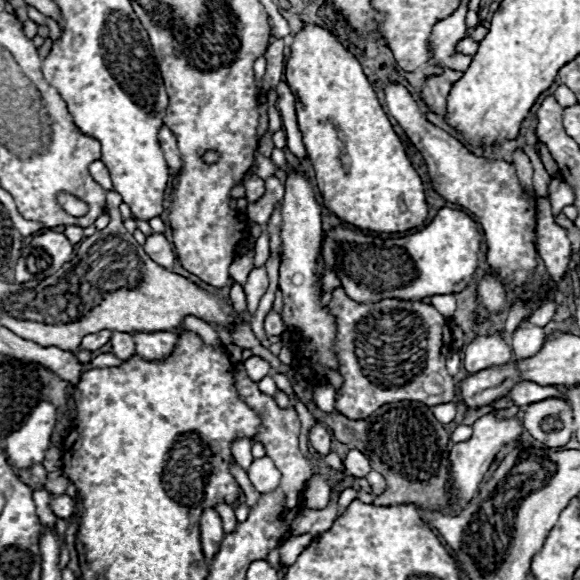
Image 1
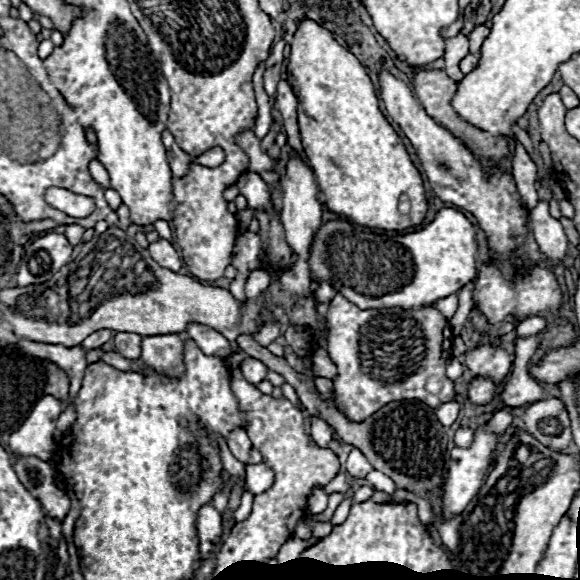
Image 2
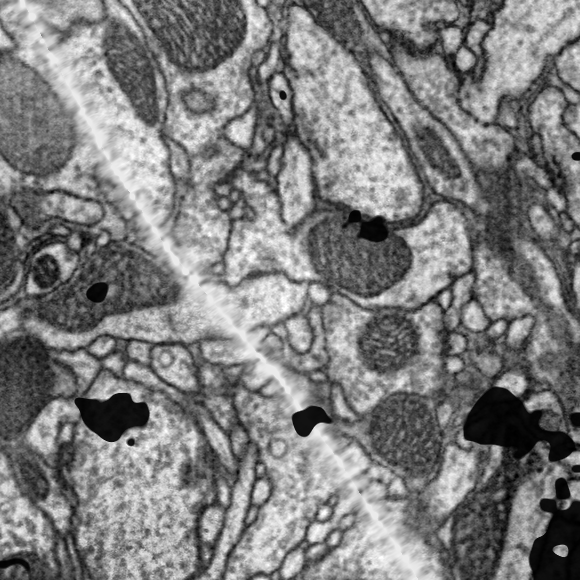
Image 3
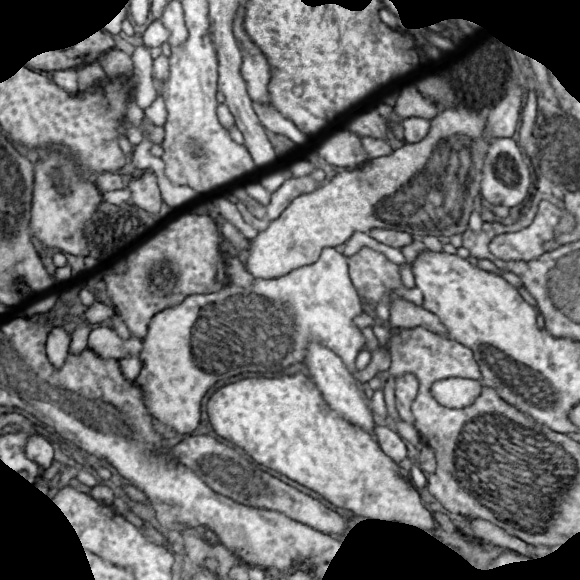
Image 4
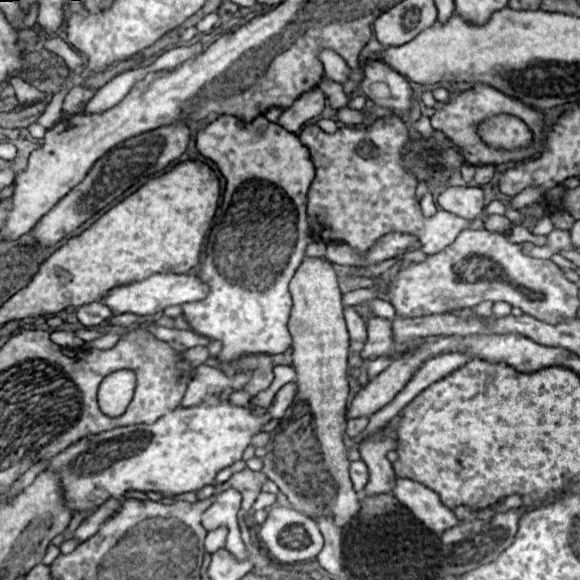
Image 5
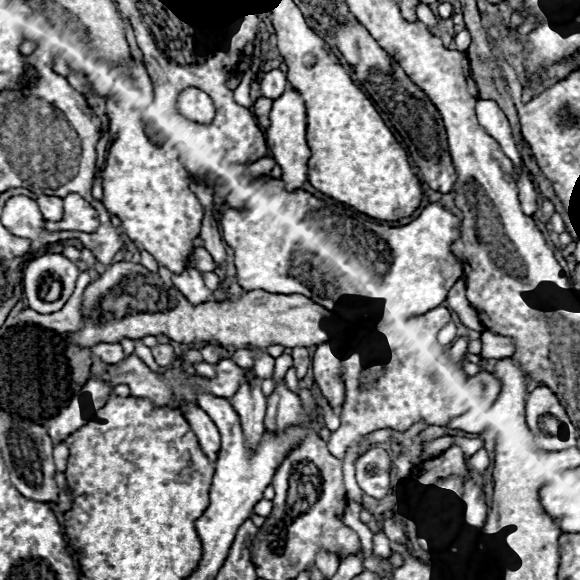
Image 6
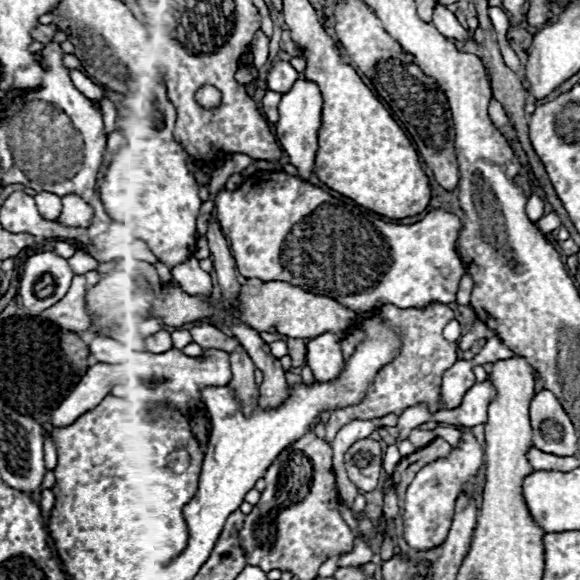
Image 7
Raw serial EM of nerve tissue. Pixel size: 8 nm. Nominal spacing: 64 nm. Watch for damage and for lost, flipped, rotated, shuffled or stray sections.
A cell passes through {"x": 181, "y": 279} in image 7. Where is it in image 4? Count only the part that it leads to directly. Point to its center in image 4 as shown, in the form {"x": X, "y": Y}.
{"x": 398, "y": 238}

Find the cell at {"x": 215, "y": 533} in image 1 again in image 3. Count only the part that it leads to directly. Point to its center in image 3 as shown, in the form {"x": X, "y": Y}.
{"x": 211, "y": 521}

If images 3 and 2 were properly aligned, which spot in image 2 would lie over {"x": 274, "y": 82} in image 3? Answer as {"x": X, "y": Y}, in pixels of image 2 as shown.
{"x": 278, "y": 89}

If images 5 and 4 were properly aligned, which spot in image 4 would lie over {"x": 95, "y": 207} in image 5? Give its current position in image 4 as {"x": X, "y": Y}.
{"x": 298, "y": 494}

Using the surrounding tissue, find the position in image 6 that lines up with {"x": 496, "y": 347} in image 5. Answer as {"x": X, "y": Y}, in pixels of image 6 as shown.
{"x": 226, "y": 496}

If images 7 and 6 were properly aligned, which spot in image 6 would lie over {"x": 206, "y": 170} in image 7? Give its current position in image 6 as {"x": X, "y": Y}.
{"x": 209, "y": 184}

